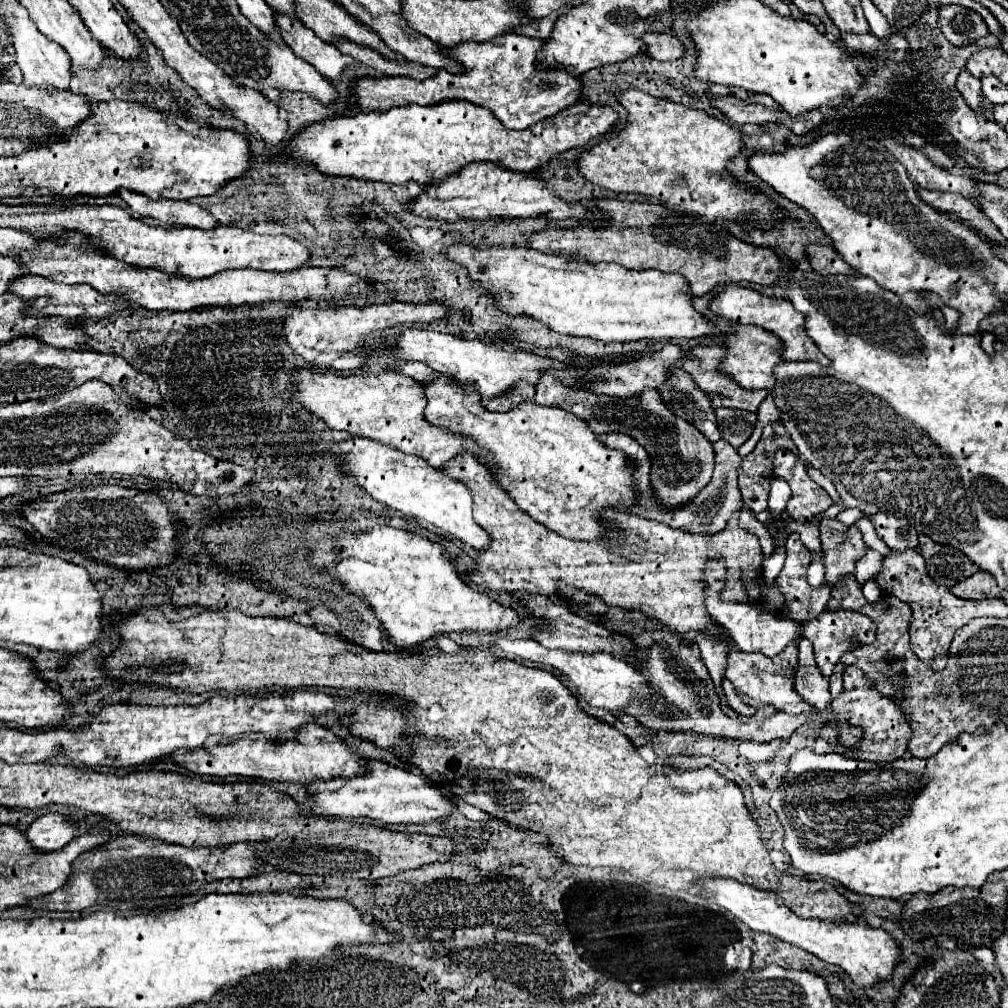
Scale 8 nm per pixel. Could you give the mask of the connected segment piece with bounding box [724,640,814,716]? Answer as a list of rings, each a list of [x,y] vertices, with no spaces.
[[[798,640],[790,642],[780,654],[768,658],[764,654],[748,654],[748,652],[730,652],[728,654],[728,668],[726,668],[726,678],[734,684],[736,692],[740,694],[748,694],[750,698],[762,702],[762,704],[770,704],[780,712],[786,714],[814,714],[812,706],[798,696],[796,688],[794,688],[794,674],[796,674],[796,666],[798,666]]]

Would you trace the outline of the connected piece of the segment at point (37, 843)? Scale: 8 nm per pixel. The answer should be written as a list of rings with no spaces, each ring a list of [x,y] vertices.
[[[44,814],[26,828],[24,836],[36,852],[56,852],[76,838],[76,832],[76,822],[66,820],[60,814]]]

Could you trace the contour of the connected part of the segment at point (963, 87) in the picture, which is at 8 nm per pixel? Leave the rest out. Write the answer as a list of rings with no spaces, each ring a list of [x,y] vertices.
[[[960,72],[956,82],[958,92],[966,98],[970,108],[982,108],[982,92],[980,92],[980,78],[972,76],[970,72]]]

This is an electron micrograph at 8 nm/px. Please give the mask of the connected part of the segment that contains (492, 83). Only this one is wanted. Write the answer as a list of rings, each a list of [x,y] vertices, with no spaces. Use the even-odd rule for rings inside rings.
[[[502,34],[496,40],[478,44],[456,44],[442,48],[442,52],[462,66],[460,74],[438,70],[436,76],[422,82],[404,76],[364,76],[352,84],[350,100],[360,112],[386,112],[408,104],[434,106],[446,100],[466,100],[488,108],[506,128],[524,130],[578,102],[580,78],[566,74],[566,70],[540,70],[536,66],[536,52],[540,48],[542,40],[520,34]]]

